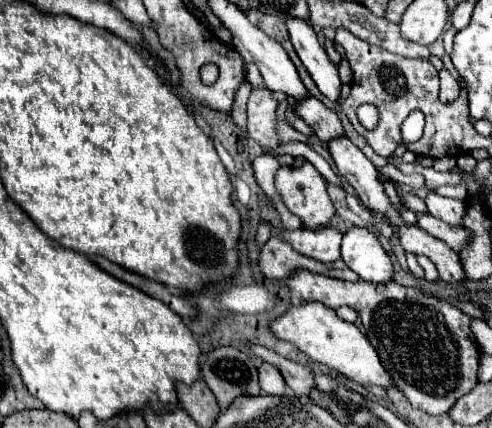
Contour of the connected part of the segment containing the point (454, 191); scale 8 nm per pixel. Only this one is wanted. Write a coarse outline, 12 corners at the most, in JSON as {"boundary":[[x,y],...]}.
{"boundary":[[441,186],[435,191],[445,197],[463,199],[467,197],[467,187]]}

